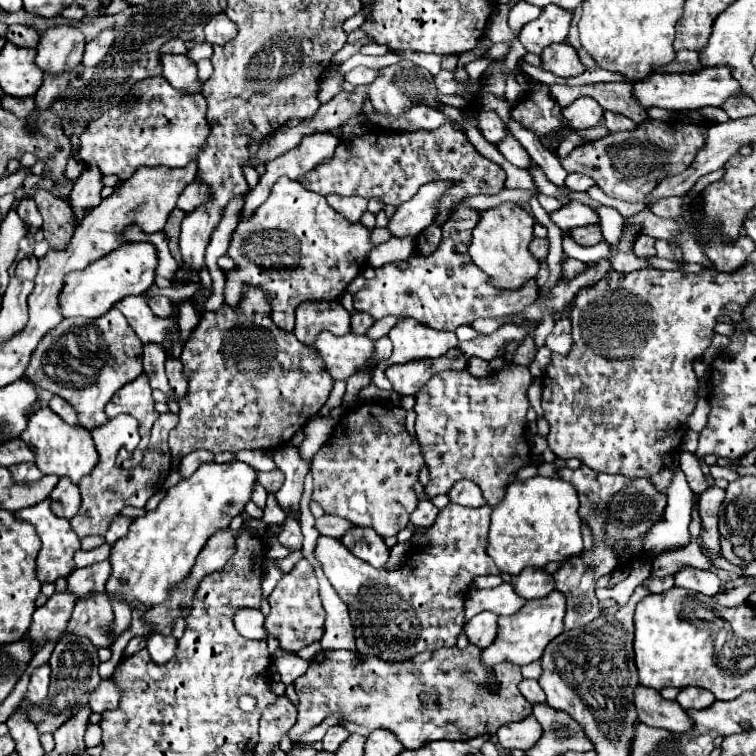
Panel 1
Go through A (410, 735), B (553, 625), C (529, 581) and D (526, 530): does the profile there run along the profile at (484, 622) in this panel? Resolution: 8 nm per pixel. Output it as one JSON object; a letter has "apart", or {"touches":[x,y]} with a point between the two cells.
{"A":{"touches":[477,645]},"B":{"touches":[497,633]},"C":"apart","D":"apart"}

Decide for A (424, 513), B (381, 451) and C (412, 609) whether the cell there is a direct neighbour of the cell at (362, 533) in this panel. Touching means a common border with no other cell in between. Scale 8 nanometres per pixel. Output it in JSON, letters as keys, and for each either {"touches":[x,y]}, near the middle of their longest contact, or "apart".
{"A":"apart","B":{"touches":[370,528]},"C":{"touches":[359,558]}}

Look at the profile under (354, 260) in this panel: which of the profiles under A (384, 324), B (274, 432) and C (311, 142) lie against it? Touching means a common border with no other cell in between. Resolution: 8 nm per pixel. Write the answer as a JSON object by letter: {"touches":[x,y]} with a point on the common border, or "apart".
{"A":"apart","B":{"touches":[270,304]},"C":{"touches":[269,195]}}

